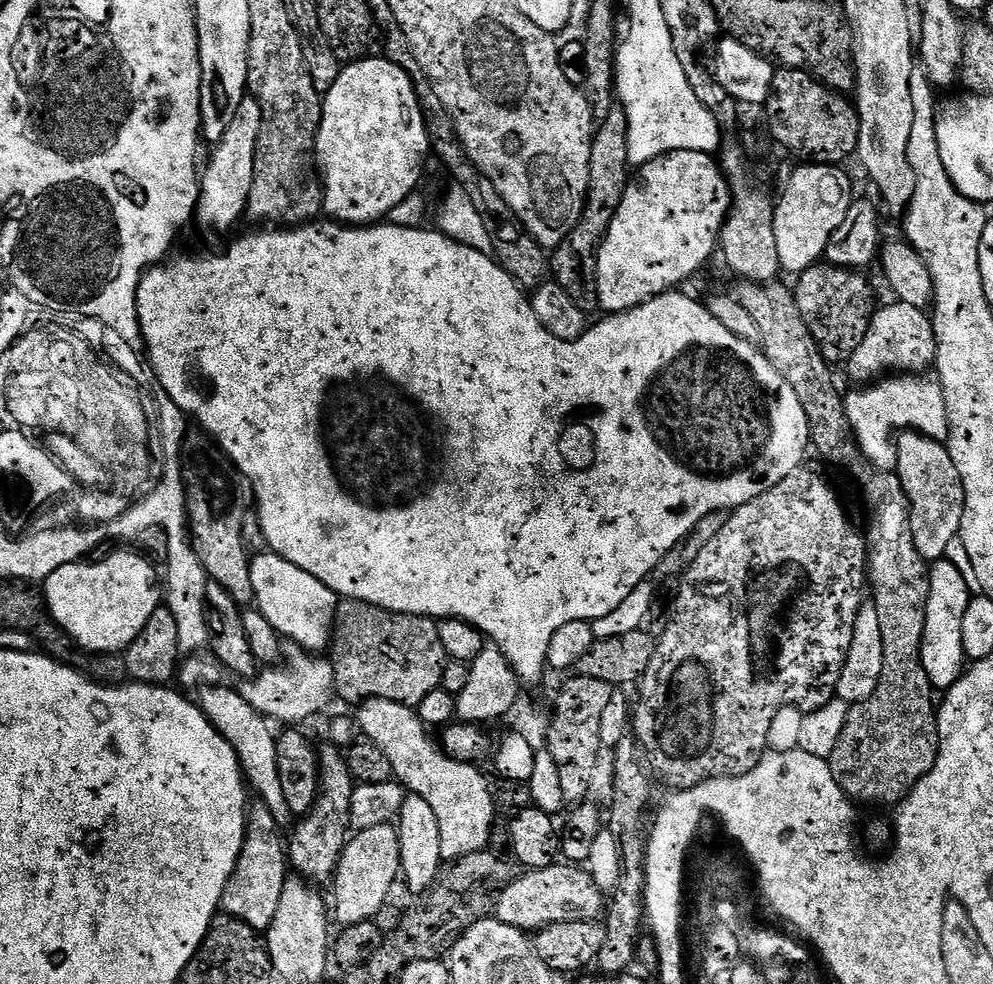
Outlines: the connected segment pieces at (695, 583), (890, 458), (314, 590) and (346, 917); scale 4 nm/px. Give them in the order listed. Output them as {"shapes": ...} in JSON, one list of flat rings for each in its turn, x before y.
{"shapes":[[[808,466,794,470,790,478,782,478,778,486,766,490,766,494,758,494,758,498,754,498,749,504,743,504,729,515,726,526,722,526,722,530,718,530,718,534,714,534,714,538,706,542,694,566,683,573,676,601,672,604,672,613,668,616,668,629,659,633,654,658,650,658,650,666,638,685,640,701,635,701,630,728,650,768,652,763,651,771,660,775,662,783,669,784,669,789,683,790,707,780,750,774,750,770,758,766,764,753,769,751,767,735,770,734,770,724,778,710,792,705,807,714,826,706,834,699,838,678,850,650,850,638,854,638,854,622,858,618,858,610,866,602,867,571,868,550,861,529,859,532,848,521,848,516,844,513,835,490,828,485,827,478,811,472]],[[896,374,852,391,856,392,846,396,846,411,852,421,852,431,856,443,864,451,865,460,877,469,893,467,896,452,894,437,905,430,921,432,931,440,947,441,946,398,940,389,939,379,928,374]],[[264,550,261,556,253,555,251,581,254,582,255,607,274,626,274,630,285,641,299,646,309,654,320,654,332,643,332,630,336,626,338,597,314,574,306,574,294,562,277,556,271,550]],[[392,824,382,826,370,826,370,830,356,832,349,839,348,845,344,847,344,853,340,856,340,861,336,867,334,885,336,884,336,912,334,908,334,920,340,926,375,920,379,910,389,903,388,895,392,892,396,880,401,879,400,871,400,833]]]}

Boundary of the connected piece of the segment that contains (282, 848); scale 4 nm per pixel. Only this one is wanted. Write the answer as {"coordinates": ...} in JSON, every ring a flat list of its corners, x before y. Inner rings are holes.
{"coordinates":[[256,802,249,807,242,854,220,899,223,915,246,922,246,926,261,934,267,933,268,927,274,922,278,902,282,899,282,886,286,886,290,875,286,840,280,837,280,832,281,824,276,821,274,814,270,814,264,803]]}

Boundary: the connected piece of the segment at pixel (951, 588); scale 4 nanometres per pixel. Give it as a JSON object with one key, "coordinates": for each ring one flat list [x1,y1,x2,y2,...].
{"coordinates":[[946,558,937,560,929,567,930,598,926,602,926,630,922,634,922,670,926,670,926,678,930,681,933,689,947,690,958,682,966,671,966,657,962,650,962,617,966,615,966,606,972,601,973,589,966,586,966,578,962,578,962,570,954,566]]}

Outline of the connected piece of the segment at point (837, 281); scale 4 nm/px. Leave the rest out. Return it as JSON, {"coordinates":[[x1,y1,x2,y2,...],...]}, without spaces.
{"coordinates":[[827,262,812,264,806,271,799,273,797,284,794,284,796,293,796,305,814,338,814,342,819,346,820,353,829,365,843,365,851,355,854,354,862,340,866,337,866,332,870,329,872,316,875,314,878,301,872,293,872,284,864,277,865,273,851,268,839,268]]}

